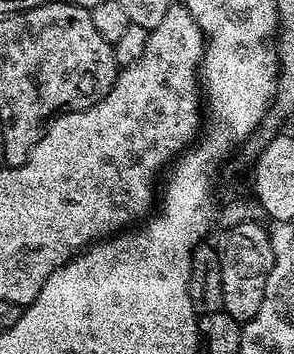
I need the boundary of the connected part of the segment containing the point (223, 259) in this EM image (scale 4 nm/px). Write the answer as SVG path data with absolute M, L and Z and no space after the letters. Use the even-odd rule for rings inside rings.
M254 220L224 227L215 241L223 272L223 309L242 324L249 322L255 312L259 312L259 304L263 304L263 292L267 288L267 276L271 276L273 267L270 231L264 230L259 223Z

